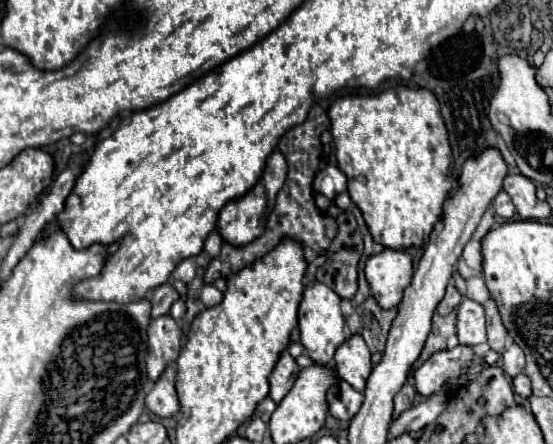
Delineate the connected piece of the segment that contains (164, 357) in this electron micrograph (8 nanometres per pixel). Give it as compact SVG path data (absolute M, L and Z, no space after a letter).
M166 314L150 324L148 334L150 340L148 340L146 368L148 368L148 378L156 382L164 372L166 364L174 362L180 354L180 328L176 320L170 314Z

